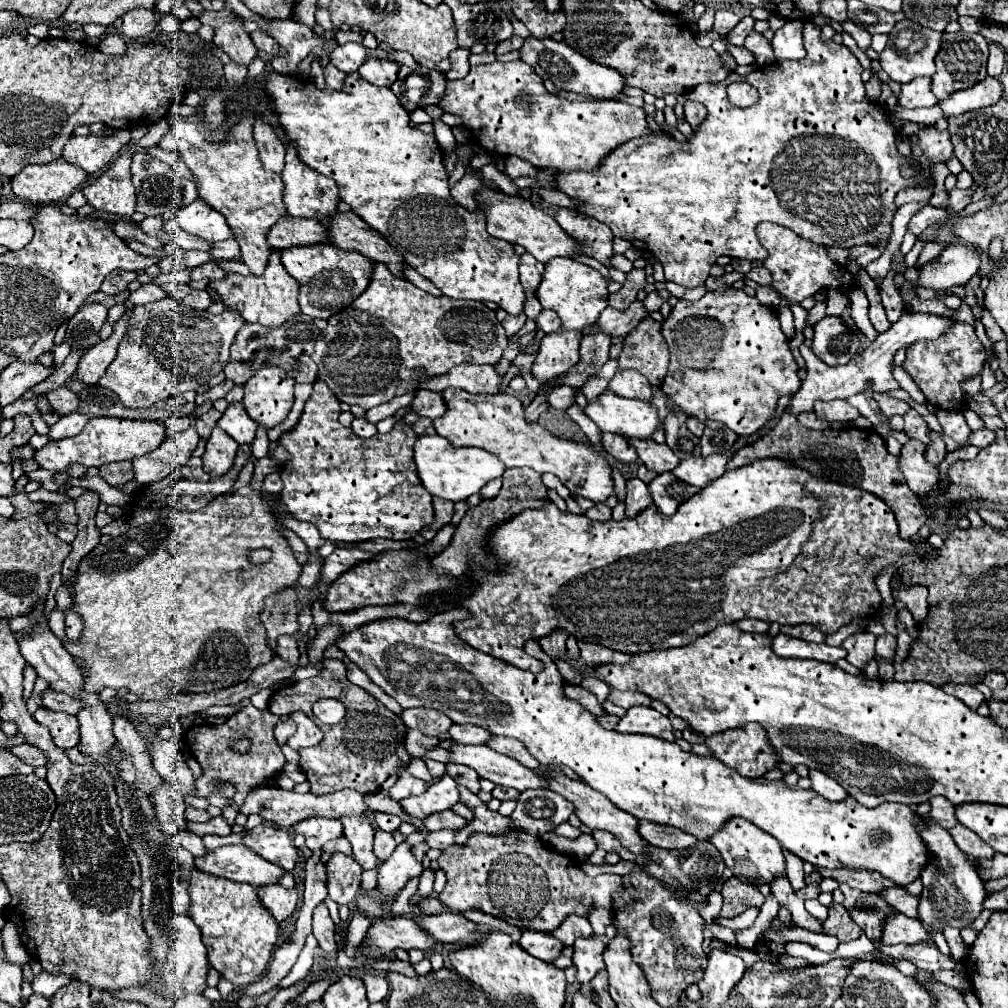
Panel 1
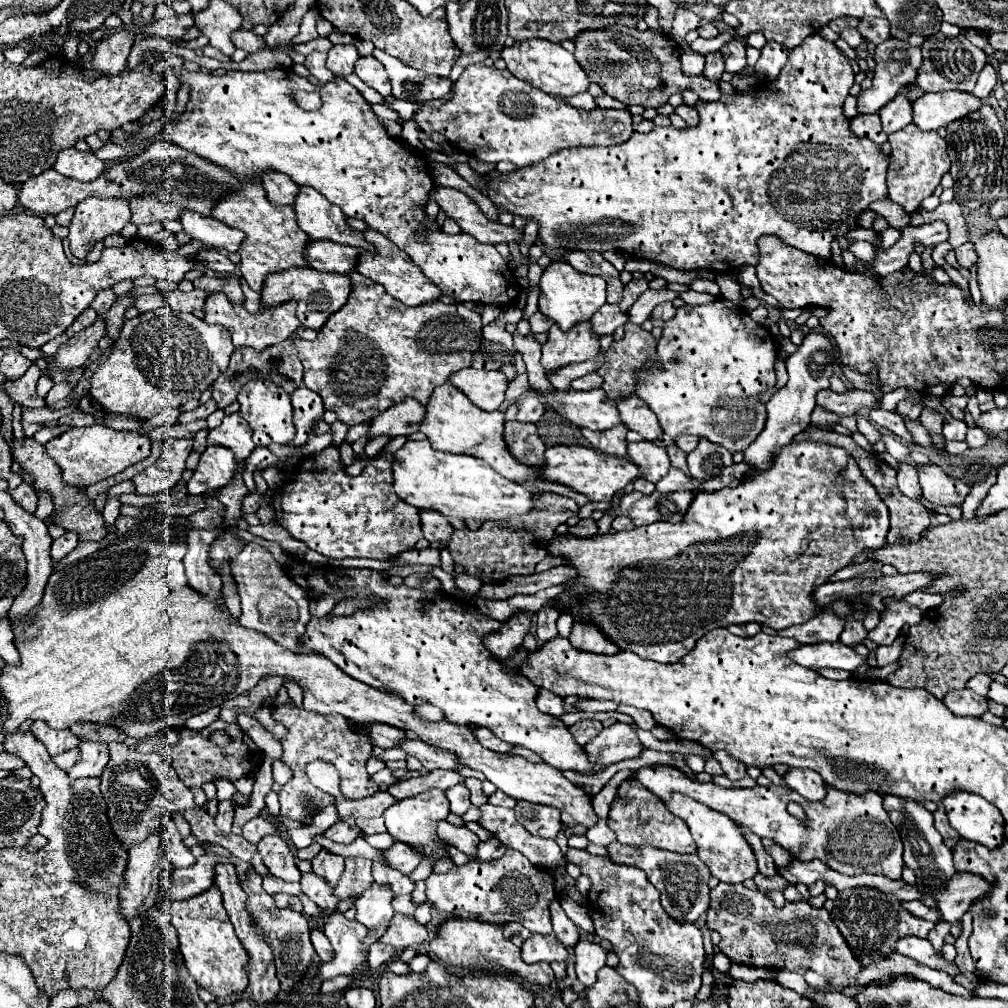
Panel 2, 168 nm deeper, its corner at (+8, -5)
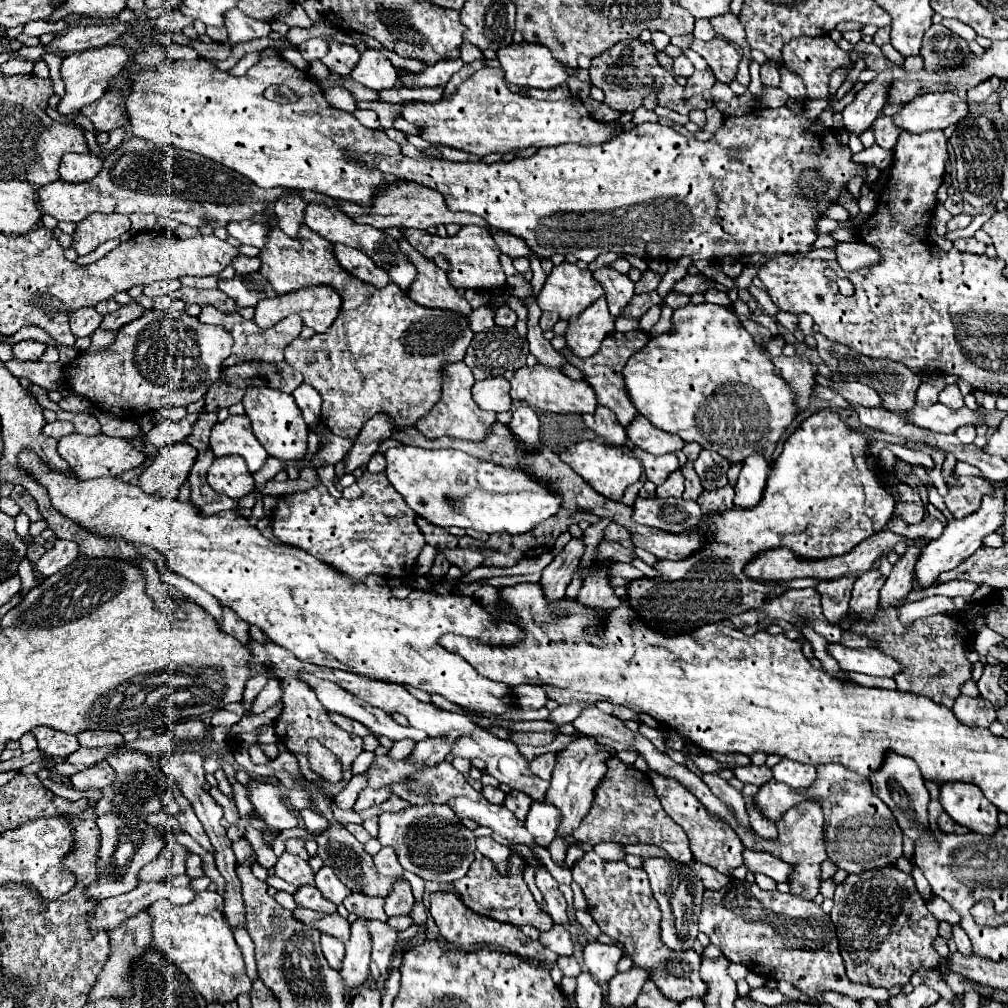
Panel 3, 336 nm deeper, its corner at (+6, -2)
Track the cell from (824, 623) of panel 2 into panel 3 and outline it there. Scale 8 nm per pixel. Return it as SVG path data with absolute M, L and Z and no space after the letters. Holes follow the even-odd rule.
M848 574L838 580L820 582L816 586L820 594L820 602L822 602L822 612L828 622L838 624L840 618L848 612L848 602L850 602L850 594L852 594L852 586L856 578L858 578L856 574Z

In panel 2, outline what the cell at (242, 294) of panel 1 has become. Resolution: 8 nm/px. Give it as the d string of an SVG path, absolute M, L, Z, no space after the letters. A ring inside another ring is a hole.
M212 293L208 299L206 299L206 305L204 305L204 321L206 323L220 323L224 325L230 335L232 335L232 343L234 347L252 347L256 351L262 351L270 345L276 345L280 341L284 341L286 337L290 337L298 327L300 327L300 321L296 319L296 301L286 301L284 305L276 305L272 309L268 307L262 307L256 315L248 313L244 309L242 303L232 303L228 301L228 297L224 297L224 293Z

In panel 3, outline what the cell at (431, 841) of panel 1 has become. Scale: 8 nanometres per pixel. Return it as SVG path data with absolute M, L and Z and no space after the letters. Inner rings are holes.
M382 848L376 856L374 856L374 864L378 868L380 874L384 876L402 876L404 868L398 862L398 856L394 854L392 848Z

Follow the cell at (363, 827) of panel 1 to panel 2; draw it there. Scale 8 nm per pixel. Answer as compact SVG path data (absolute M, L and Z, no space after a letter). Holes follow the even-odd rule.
M350 857L346 859L346 869L338 881L338 885L334 887L334 895L340 899L348 899L348 897L358 897L364 889L368 889L372 879L370 873L370 861L368 859L360 859L360 857Z

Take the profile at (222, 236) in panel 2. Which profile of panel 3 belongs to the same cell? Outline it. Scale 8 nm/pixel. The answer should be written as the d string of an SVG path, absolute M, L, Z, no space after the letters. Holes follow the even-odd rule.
M242 220L242 222L230 222L226 226L228 234L236 236L242 244L250 244L256 248L266 246L268 240L268 224L264 222L256 222L256 220Z

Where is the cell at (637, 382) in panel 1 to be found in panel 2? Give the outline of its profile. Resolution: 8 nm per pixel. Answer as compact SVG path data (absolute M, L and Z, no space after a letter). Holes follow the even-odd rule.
M632 393L632 397L624 397L624 401L618 401L618 411L624 421L624 425L632 431L638 431L646 441L654 441L662 435L662 429L658 425L658 417Z

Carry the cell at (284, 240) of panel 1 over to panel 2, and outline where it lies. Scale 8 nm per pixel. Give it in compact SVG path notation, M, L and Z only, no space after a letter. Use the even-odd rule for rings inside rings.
M310 239L310 243L304 247L304 259L310 267L320 271L336 271L336 273L348 273L356 269L356 257L360 251L350 245L340 245L332 241L316 241Z

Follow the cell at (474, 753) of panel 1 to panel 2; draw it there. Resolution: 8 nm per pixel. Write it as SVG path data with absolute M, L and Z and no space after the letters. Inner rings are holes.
M406 739L402 743L402 751L406 751L408 755L414 755L426 769L448 769L448 771L456 771L458 767L464 767L456 761L456 757L452 757L452 753L444 751L444 749L432 749L432 745L424 745L424 741L416 739Z

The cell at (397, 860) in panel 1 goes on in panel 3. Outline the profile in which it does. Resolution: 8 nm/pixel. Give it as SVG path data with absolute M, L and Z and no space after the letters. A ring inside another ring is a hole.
M364 918L352 924L352 936L346 942L346 958L340 976L348 988L358 988L370 978L370 934Z

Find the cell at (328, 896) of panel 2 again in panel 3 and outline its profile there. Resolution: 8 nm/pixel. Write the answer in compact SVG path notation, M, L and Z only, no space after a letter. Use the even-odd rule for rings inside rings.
M302 886L296 890L294 894L294 900L298 906L302 908L310 908L314 912L322 912L322 914L334 914L336 912L336 906L332 902L328 902L322 892L314 886Z

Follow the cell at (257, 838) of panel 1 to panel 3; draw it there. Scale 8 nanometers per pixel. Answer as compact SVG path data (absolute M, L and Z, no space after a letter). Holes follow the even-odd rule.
M284 852L276 866L276 876L286 880L288 884L296 886L296 888L302 888L302 886L314 886L314 872L310 868L310 864L306 860L302 860L300 856L294 856L290 852Z

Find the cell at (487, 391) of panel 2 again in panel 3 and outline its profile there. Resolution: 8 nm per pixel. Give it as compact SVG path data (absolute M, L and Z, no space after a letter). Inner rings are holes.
M504 376L488 378L474 384L474 402L482 410L504 412L512 408L512 398L508 392L510 392L510 382Z

